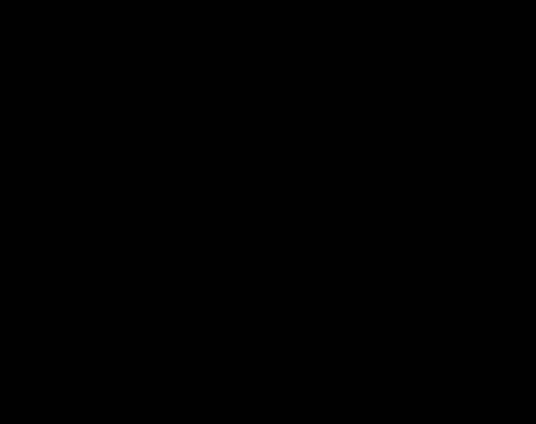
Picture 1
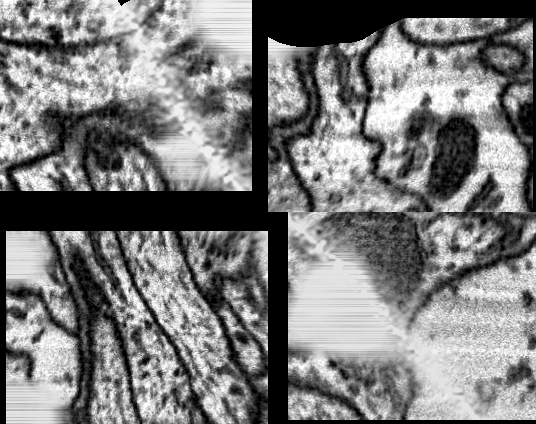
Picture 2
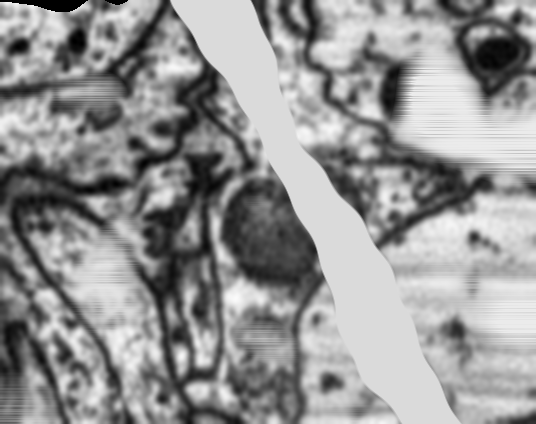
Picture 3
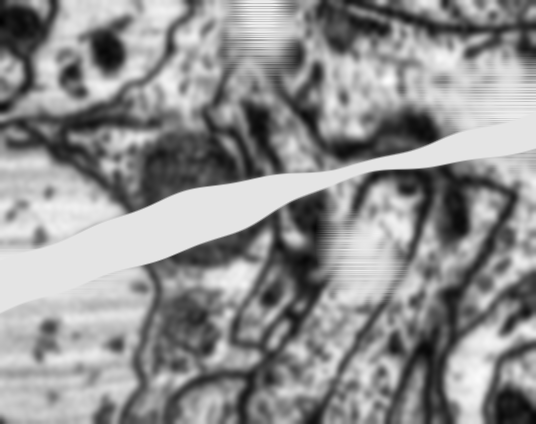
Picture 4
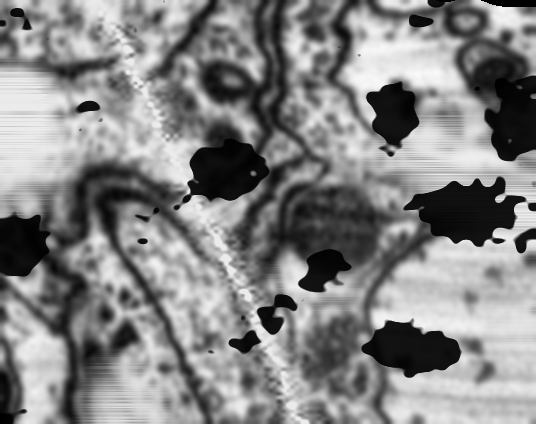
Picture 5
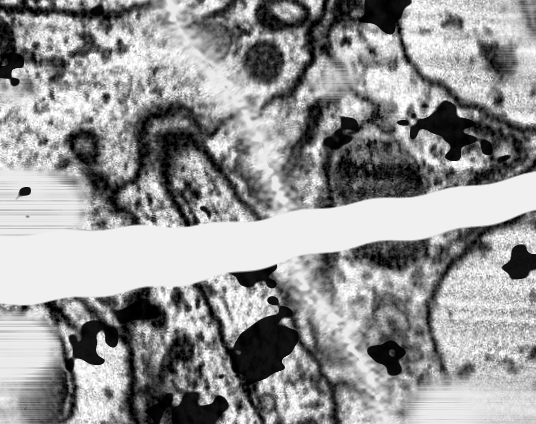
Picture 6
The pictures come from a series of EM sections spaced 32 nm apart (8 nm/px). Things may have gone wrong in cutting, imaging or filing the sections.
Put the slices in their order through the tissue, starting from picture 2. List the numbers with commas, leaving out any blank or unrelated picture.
2, 3, 4, 5, 6

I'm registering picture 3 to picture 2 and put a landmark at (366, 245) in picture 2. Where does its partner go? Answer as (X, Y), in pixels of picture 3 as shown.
(275, 222)

